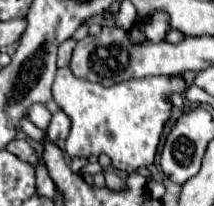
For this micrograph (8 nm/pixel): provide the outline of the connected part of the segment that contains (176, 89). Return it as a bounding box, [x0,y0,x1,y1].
[53,67,187,173]

